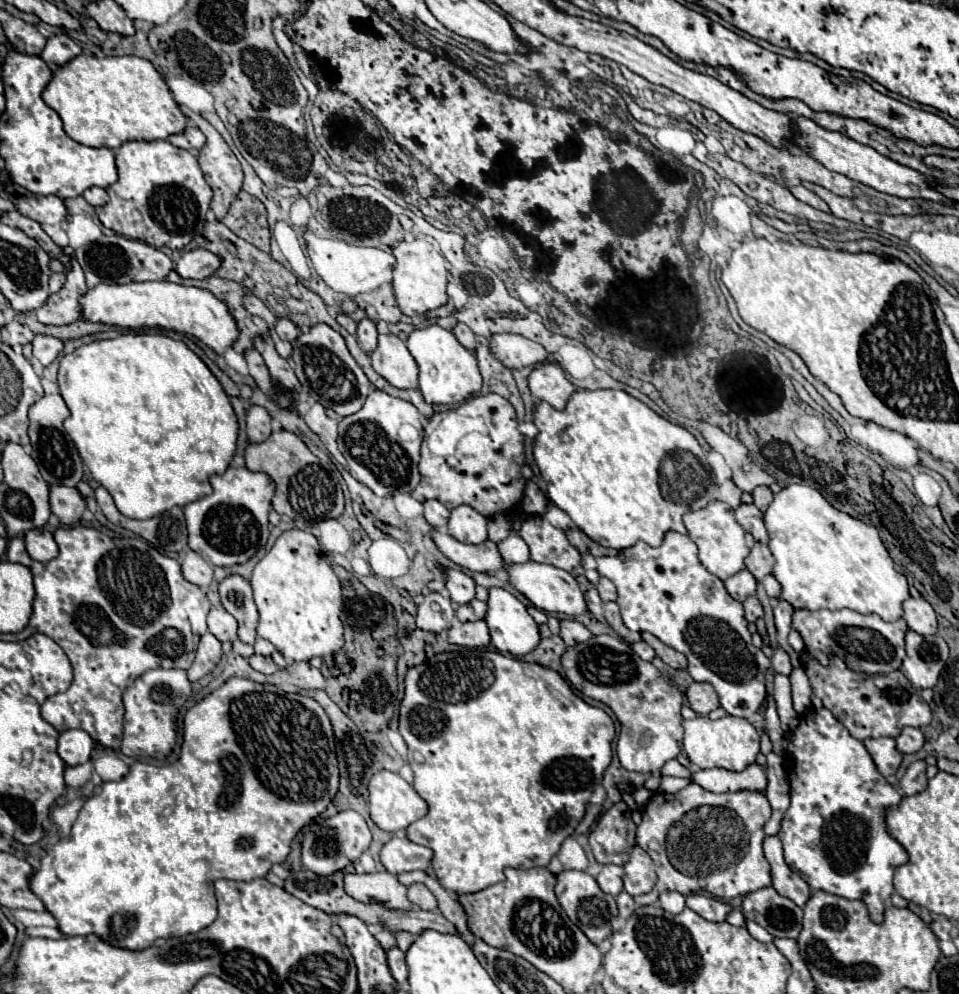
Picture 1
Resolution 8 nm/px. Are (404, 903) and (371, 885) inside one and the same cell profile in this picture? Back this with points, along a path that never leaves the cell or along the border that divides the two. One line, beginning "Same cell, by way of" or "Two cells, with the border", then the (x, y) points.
Same cell, by way of (389, 884)

